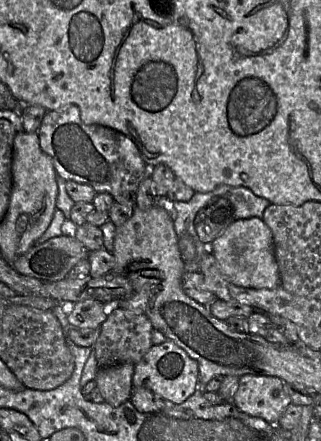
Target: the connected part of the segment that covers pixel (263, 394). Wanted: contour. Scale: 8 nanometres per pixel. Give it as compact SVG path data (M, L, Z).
M254 374L239 377L231 401L240 411L272 425L277 425L292 403L287 383L278 377Z

